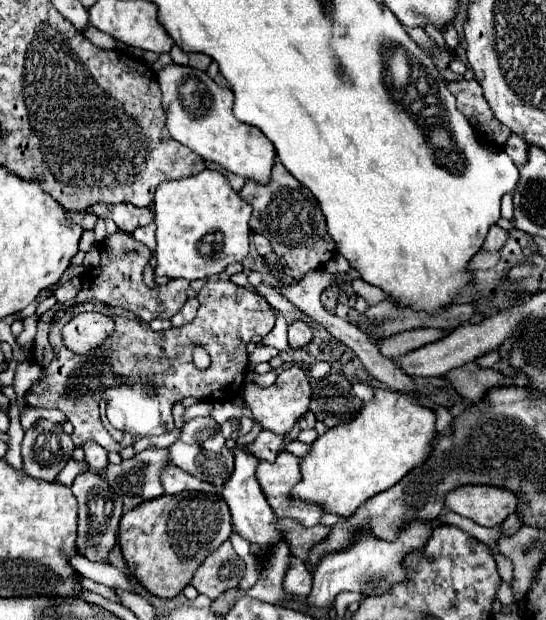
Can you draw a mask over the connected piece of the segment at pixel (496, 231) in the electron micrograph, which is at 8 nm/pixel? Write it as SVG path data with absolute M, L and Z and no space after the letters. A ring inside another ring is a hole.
M494 224L489 228L489 234L487 234L485 244L483 244L483 248L481 248L481 250L485 250L485 252L499 251L505 244L508 237L508 231Z

